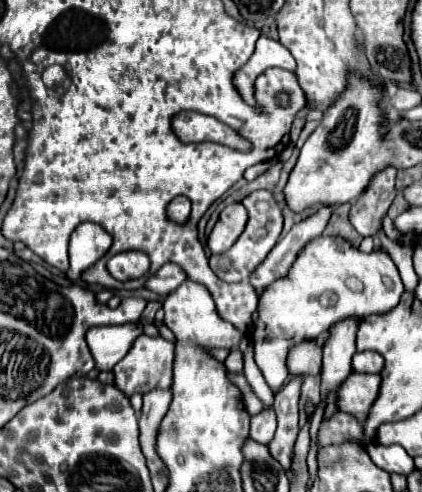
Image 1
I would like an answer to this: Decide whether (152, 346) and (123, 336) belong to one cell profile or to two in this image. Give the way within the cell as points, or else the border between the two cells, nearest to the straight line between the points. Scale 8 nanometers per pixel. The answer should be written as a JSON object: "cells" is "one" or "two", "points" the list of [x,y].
{"cells":"two","points":[[112,372],[116,363],[128,354],[136,339],[143,334]]}

